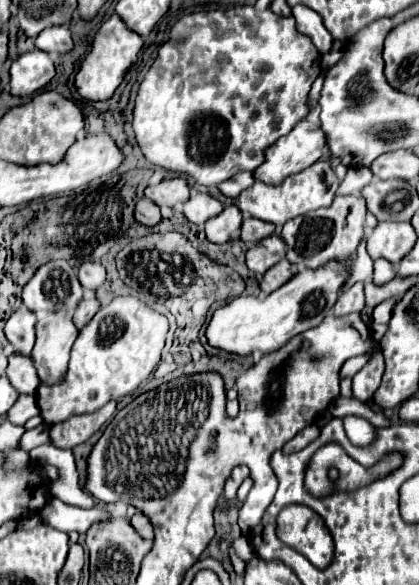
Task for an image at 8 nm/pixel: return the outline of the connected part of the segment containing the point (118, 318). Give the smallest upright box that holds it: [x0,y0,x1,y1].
[36,297,168,425]

